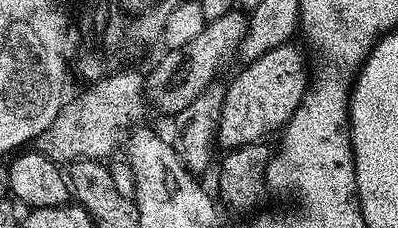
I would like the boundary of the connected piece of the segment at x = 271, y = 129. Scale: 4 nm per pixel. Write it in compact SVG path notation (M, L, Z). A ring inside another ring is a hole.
M293 45L271 48L271 52L259 60L242 65L242 70L228 80L215 139L220 149L222 146L222 151L239 150L251 142L262 141L266 137L264 134L276 135L285 129L286 123L300 108L303 96L311 85L311 66L309 70L305 63L306 51L300 45Z

